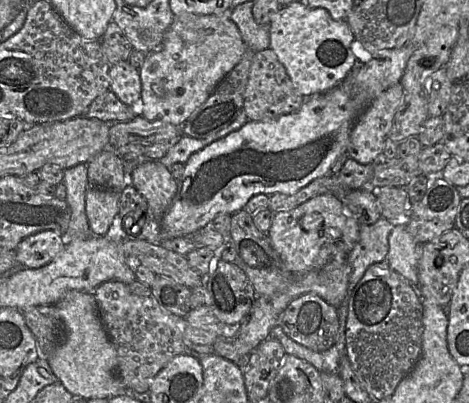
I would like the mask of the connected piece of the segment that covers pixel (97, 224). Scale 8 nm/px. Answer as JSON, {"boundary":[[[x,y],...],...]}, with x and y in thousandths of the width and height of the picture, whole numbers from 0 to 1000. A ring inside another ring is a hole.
{"boundary":[[[192,462],[183,479],[181,533],[205,586],[226,583],[254,521],[254,474]]]}

